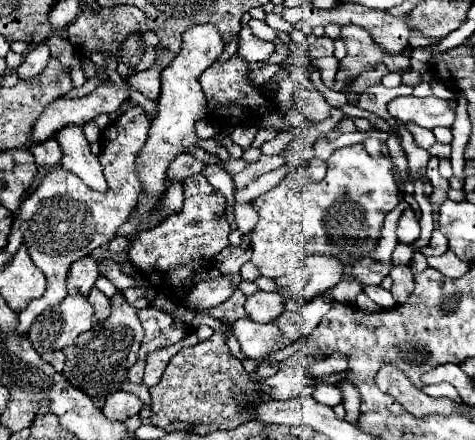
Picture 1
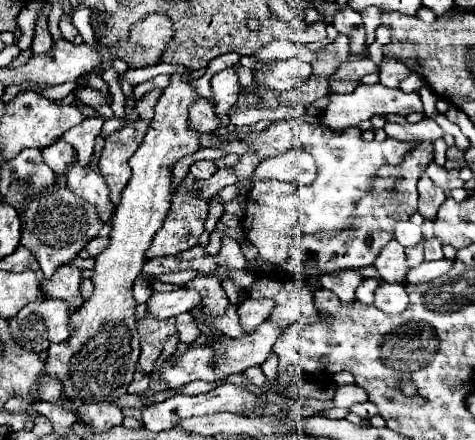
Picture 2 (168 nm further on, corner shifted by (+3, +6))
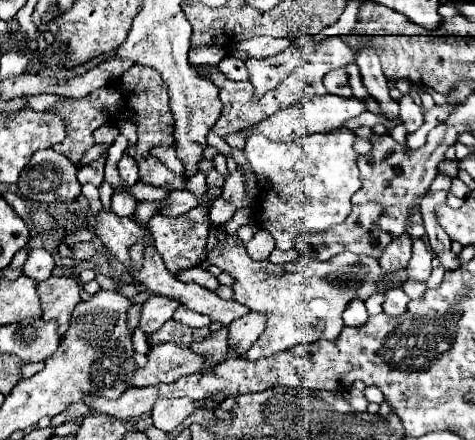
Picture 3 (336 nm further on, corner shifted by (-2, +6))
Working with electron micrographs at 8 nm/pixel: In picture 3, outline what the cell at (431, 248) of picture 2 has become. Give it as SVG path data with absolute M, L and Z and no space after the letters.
M433 258L433 272L431 272L429 280L425 282L427 288L433 288L433 290L439 288L443 282L443 274L445 274L445 270L441 270L441 262L437 262L437 258Z

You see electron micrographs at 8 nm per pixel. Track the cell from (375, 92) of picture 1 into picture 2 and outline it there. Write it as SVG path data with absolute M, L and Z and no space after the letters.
M422 174L422 178L418 180L418 210L424 218L434 218L436 210L440 208L440 202L444 202L446 194L442 188L438 188L426 174Z

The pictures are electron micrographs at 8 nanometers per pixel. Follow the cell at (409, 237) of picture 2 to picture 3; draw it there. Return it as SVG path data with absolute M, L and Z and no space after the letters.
M415 238L413 240L413 256L407 266L409 278L415 282L425 282L431 274L431 258L433 256L431 256L429 246L421 238Z

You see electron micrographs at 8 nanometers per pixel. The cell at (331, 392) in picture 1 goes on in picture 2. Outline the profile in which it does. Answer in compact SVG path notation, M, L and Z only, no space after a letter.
M350 384L350 386L338 386L336 388L336 396L334 396L332 402L338 408L348 408L354 402L364 402L364 400L366 400L364 390L360 390L356 384Z

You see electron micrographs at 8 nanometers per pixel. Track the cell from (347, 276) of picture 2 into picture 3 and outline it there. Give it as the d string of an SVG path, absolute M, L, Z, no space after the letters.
M361 300L351 302L343 314L343 322L345 326L363 326L367 322L367 310L365 304Z

